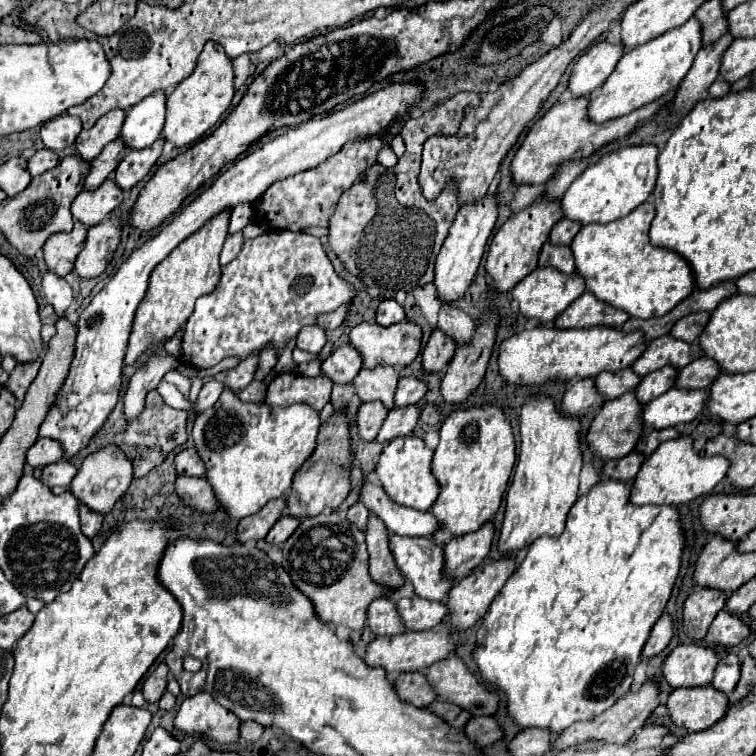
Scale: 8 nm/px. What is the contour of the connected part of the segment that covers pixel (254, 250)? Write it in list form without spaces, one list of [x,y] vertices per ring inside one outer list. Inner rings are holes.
[[[293,230],[265,232],[253,240],[245,240],[239,256],[223,266],[219,286],[205,298],[197,300],[195,312],[191,314],[183,330],[183,360],[193,364],[195,368],[211,368],[227,356],[245,360],[247,356],[259,354],[265,348],[273,348],[281,356],[289,340],[293,340],[303,326],[315,324],[321,314],[327,314],[341,304],[351,302],[353,296],[355,288],[335,274],[333,264],[327,258],[319,238],[307,232]]]

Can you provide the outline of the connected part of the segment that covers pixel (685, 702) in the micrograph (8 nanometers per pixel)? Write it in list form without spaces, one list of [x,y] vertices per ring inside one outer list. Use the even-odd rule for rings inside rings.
[[[713,686],[677,688],[667,698],[667,710],[675,726],[699,732],[711,728],[727,712],[727,696]]]

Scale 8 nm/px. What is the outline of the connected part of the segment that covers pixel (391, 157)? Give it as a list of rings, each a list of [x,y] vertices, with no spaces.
[[[383,148],[383,152],[379,152],[379,156],[377,156],[377,162],[379,162],[381,166],[385,166],[385,168],[395,166],[397,160],[399,160],[399,158],[395,156],[395,152],[393,152],[391,148]]]

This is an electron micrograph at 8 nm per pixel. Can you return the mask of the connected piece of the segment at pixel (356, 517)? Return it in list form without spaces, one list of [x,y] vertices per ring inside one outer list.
[[[353,504],[349,510],[347,510],[347,520],[351,522],[351,524],[355,524],[361,532],[365,532],[367,530],[367,520],[369,520],[369,512],[367,512],[367,508],[363,508],[363,504]]]

